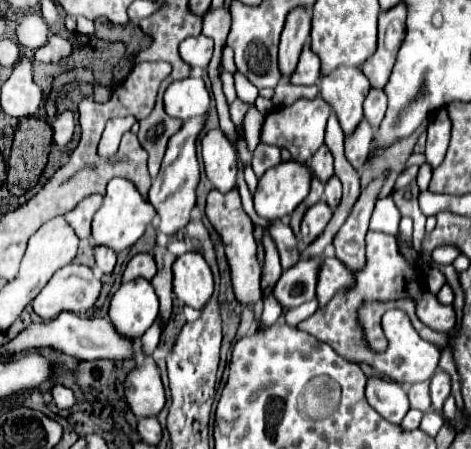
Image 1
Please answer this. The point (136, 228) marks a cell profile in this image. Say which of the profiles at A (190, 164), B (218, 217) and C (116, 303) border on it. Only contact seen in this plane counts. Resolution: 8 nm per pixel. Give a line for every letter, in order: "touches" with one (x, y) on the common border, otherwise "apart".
A: touches (153, 207)
B: apart
C: apart

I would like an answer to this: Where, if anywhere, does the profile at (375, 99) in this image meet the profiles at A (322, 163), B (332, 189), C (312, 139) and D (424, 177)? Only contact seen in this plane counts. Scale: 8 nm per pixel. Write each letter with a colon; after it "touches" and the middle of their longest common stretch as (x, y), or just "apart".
A: apart
B: apart
C: apart
D: apart

